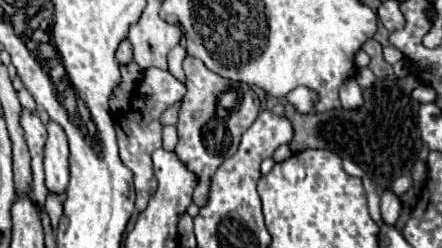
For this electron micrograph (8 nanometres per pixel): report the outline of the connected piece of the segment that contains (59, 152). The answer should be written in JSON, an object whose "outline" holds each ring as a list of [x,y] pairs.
{"outline":[[[48,123],[48,139],[44,145],[44,175],[50,193],[64,193],[68,187],[68,141],[56,123]]]}

